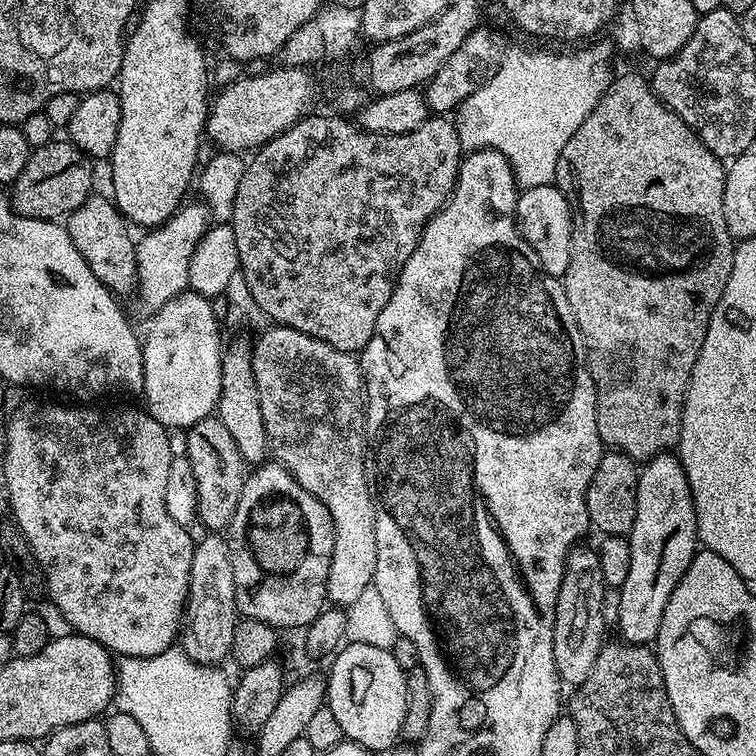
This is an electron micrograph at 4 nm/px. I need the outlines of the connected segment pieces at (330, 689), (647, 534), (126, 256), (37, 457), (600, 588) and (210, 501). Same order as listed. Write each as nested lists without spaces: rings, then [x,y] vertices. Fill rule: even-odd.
[[[345,643],[334,659],[326,675],[326,707],[334,710],[351,743],[361,744],[374,754],[391,749],[400,740],[402,718],[406,718],[405,668],[394,662],[389,649],[378,646]]]
[[[659,452],[639,469],[634,526],[626,539],[630,546],[630,574],[618,590],[619,639],[626,644],[651,645],[662,626],[666,602],[670,602],[674,586],[678,586],[682,574],[686,574],[686,566],[690,566],[698,551],[694,498],[679,455]]]
[[[92,194],[88,200],[82,202],[72,214],[67,217],[66,227],[70,238],[74,242],[74,246],[78,246],[78,254],[82,254],[82,258],[86,258],[86,266],[90,266],[90,270],[94,270],[94,278],[98,278],[104,285],[112,289],[117,297],[124,298],[127,292],[137,287],[137,267],[136,267],[136,247],[134,240],[128,237],[129,225],[123,216],[120,215],[120,209],[107,195],[98,196]]]
[[[25,403],[19,412],[11,413],[12,421],[6,425],[6,454],[2,457],[2,471],[6,474],[6,490],[8,491],[8,506],[10,509],[11,519],[22,530],[22,534],[26,538],[26,542],[30,546],[30,550],[34,550],[34,558],[40,563],[40,568],[44,571],[44,582],[46,585],[47,599],[54,602],[54,606],[58,606],[58,610],[66,618],[69,629],[73,633],[90,638],[94,642],[98,642],[107,648],[109,652],[120,658],[129,656],[153,656],[154,654],[162,654],[167,648],[173,647],[177,643],[178,637],[182,632],[182,621],[186,616],[186,605],[188,603],[188,587],[190,586],[190,570],[192,566],[192,549],[194,547],[194,536],[191,536],[174,517],[168,513],[168,504],[164,501],[164,495],[168,492],[168,475],[172,472],[174,459],[170,452],[170,438],[168,437],[169,429],[159,424],[151,414],[143,407],[139,408],[88,408],[92,406],[76,406],[80,408],[67,408],[64,404],[32,404]]]
[[[578,546],[562,569],[562,582],[553,605],[552,649],[556,673],[561,681],[575,688],[589,677],[604,645],[604,592],[606,585],[595,549]]]
[[[209,418],[198,421],[197,424],[187,429],[188,453],[186,462],[192,467],[192,480],[196,483],[196,512],[205,524],[205,529],[220,534],[227,529],[234,518],[234,510],[238,506],[238,498],[242,498],[242,486],[246,479],[246,465],[238,446],[234,446],[234,438],[230,438],[230,430],[222,426],[218,418]]]

